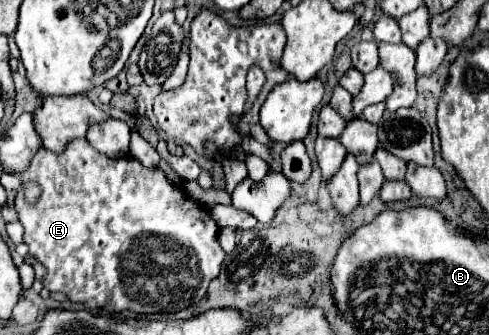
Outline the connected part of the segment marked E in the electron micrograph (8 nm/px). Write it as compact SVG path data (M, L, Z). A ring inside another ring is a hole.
M74 139L66 147L66 151L60 153L60 155L56 155L56 153L42 147L34 155L34 159L32 159L32 163L28 167L28 173L22 175L22 181L24 183L34 181L42 189L36 203L28 203L24 199L24 193L20 191L18 197L16 197L16 211L18 211L20 223L24 227L24 243L30 247L30 255L34 255L48 271L44 281L42 281L48 291L60 291L60 293L68 295L70 301L74 301L74 303L94 301L96 307L106 311L106 313L120 313L124 309L134 311L134 313L144 313L144 315L148 315L148 313L176 313L176 311L182 311L182 309L186 309L190 305L196 305L204 297L204 293L208 289L208 283L212 279L216 279L218 273L220 273L220 265L222 265L226 253L222 251L222 247L218 243L218 225L210 217L208 209L204 209L198 201L190 199L180 187L174 187L170 181L166 181L164 173L158 167L148 169L148 167L140 165L134 157L110 159L110 157L98 153L94 147L90 147L86 139Z

